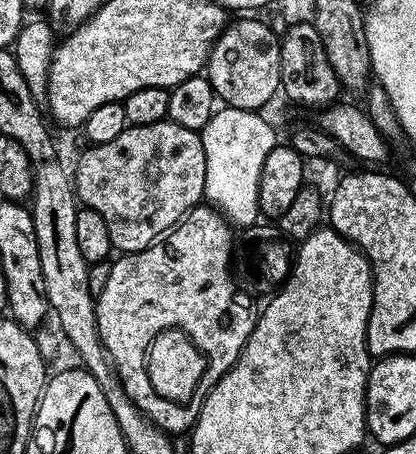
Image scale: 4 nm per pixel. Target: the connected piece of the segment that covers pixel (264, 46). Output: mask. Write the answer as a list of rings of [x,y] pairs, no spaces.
[[[244,16],[241,22],[229,21],[224,31],[216,37],[211,52],[208,53],[206,77],[212,86],[213,95],[221,98],[221,103],[239,110],[259,111],[280,90],[280,38],[271,28],[256,16]]]

